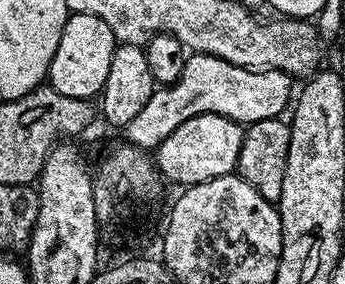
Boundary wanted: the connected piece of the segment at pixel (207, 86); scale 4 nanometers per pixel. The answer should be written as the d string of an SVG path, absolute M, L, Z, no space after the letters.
M193 52L188 55L181 76L173 85L158 87L151 94L149 103L123 127L123 136L137 147L155 150L169 133L193 116L223 115L243 126L278 118L292 101L291 82L292 77L280 70L249 70L221 60L220 57Z

